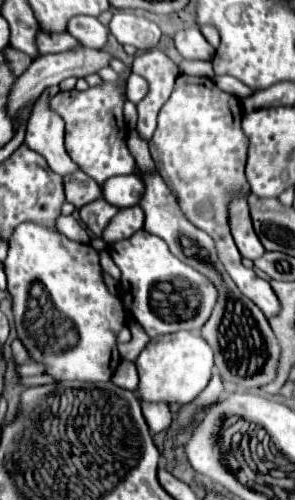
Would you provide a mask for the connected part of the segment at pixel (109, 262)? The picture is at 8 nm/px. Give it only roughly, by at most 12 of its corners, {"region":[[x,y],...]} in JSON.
{"region":[[106,250],[100,252],[100,266],[114,280],[120,280],[120,270]]}

